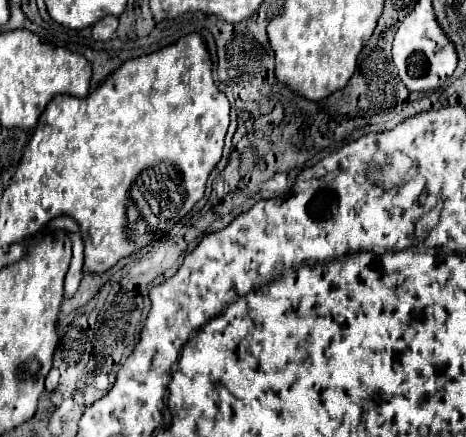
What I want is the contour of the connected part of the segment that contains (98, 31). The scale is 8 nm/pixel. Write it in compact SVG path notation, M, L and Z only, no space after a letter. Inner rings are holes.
M104 17L92 27L92 37L98 41L106 41L114 35L116 27L118 27L118 17Z

